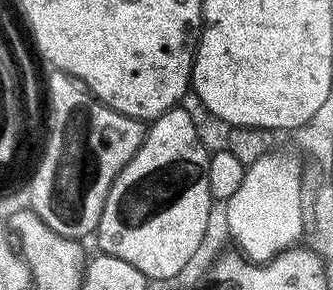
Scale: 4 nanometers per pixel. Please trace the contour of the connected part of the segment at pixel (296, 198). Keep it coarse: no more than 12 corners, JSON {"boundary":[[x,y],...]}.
{"boundary":[[280,152],[225,200],[229,235],[268,262],[302,238],[301,168]]}

